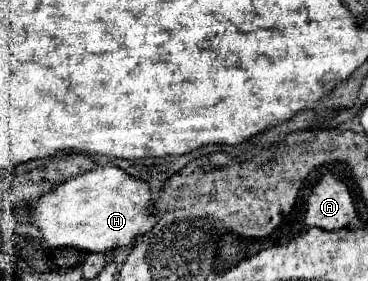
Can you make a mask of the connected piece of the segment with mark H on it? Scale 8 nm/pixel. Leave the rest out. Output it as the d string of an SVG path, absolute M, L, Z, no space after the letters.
M112 164L72 176L52 192L36 198L30 218L32 226L42 232L40 244L44 248L76 248L96 254L128 246L156 224L150 214L150 186Z

